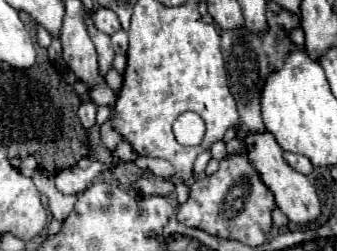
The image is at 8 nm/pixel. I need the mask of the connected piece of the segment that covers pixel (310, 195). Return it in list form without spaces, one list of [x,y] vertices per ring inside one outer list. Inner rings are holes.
[[[263,131],[263,135],[247,135],[247,139],[237,137],[226,143],[227,153],[243,151],[243,147],[247,147],[247,159],[251,159],[251,165],[255,167],[255,171],[259,171],[259,177],[263,179],[263,183],[267,183],[267,187],[273,191],[277,207],[289,217],[289,221],[301,225],[301,223],[315,221],[319,217],[321,205],[319,205],[315,187],[309,183],[305,175],[297,173],[287,165],[287,161],[283,159],[283,149],[279,147],[279,143],[269,131]]]

